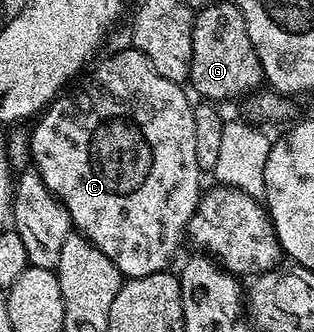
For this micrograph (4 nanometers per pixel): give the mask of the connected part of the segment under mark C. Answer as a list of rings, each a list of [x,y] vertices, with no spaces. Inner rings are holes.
[[[136,49],[128,50],[117,51],[114,55],[107,56],[101,64],[98,62],[92,68],[93,72],[90,70],[76,86],[58,95],[45,108],[40,118],[32,124],[34,127],[31,127],[29,137],[29,153],[32,166],[43,177],[49,192],[67,209],[70,224],[86,239],[92,241],[99,249],[99,253],[107,253],[107,257],[111,257],[111,261],[115,261],[115,265],[121,270],[125,279],[134,279],[135,277],[147,277],[151,273],[166,270],[170,266],[169,262],[172,261],[181,239],[183,243],[189,219],[196,213],[197,203],[202,197],[201,178],[203,178],[203,172],[199,161],[195,161],[195,117],[193,116],[193,103],[185,96],[186,88],[175,81],[167,81],[167,77],[155,73],[155,69],[147,61],[143,52]]]

